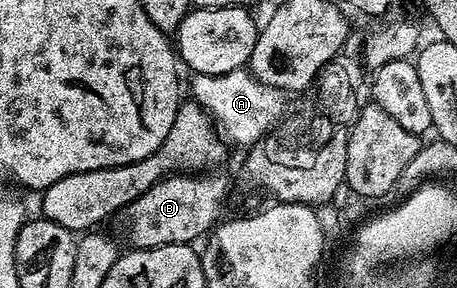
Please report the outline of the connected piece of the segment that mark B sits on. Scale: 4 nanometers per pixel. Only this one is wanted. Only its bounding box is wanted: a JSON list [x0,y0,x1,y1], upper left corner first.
[125,174,227,249]

